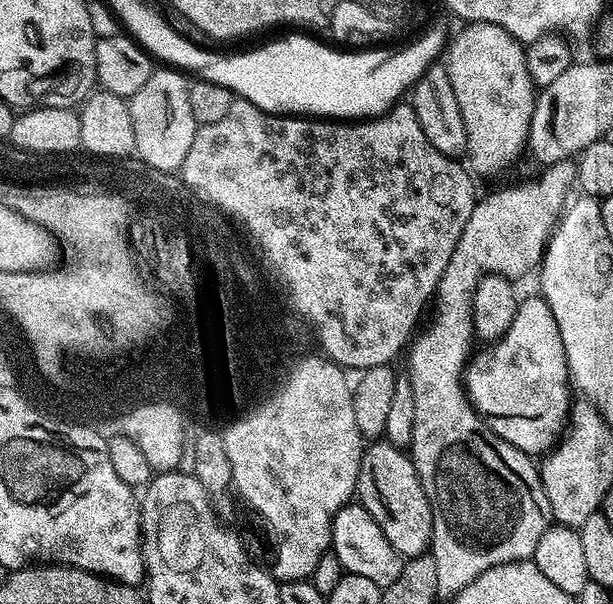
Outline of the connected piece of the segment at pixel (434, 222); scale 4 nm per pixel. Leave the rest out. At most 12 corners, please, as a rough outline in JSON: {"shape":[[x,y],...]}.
{"shape":[[236,98],[182,174],[345,370],[391,365],[478,202],[411,103]]}

